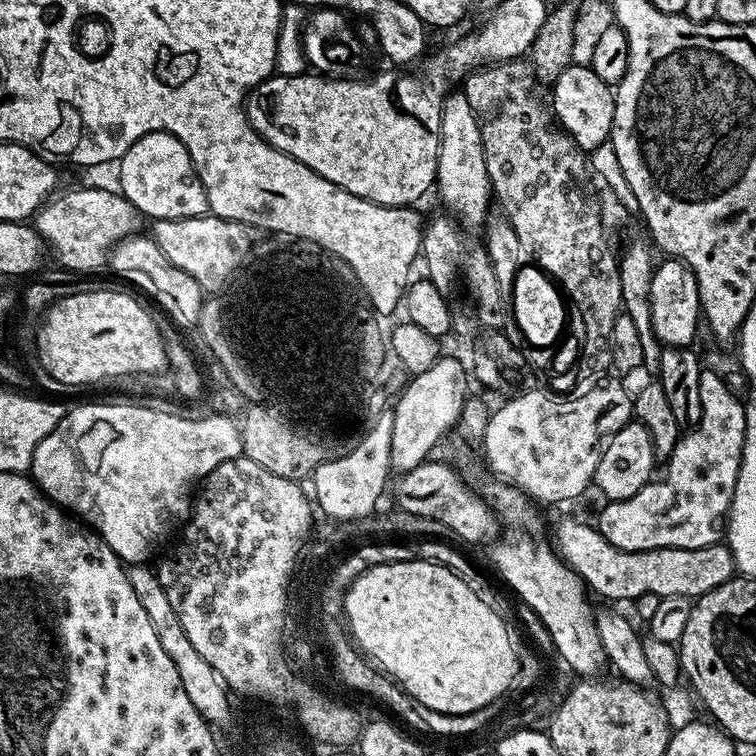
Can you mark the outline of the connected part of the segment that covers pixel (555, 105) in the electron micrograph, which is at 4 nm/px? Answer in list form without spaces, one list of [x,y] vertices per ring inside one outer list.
[[[571,63],[566,70],[562,70],[562,74],[558,74],[550,92],[552,92],[550,111],[555,123],[568,133],[577,148],[585,154],[591,154],[595,148],[603,149],[612,135],[616,105],[616,97],[610,85],[602,82],[602,78],[598,78],[598,74],[594,74],[590,66]]]

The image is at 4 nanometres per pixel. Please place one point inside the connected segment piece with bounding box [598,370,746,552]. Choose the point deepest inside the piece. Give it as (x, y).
(690, 510)

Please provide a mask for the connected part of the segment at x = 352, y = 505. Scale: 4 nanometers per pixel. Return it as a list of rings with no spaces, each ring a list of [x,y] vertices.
[[[385,410],[372,420],[368,433],[357,439],[342,458],[325,460],[318,465],[310,477],[312,488],[316,491],[315,503],[328,516],[333,516],[336,522],[360,520],[371,516],[377,511],[376,503],[380,495],[385,494],[390,484],[388,472],[393,469],[390,462],[390,434],[394,426],[391,411]]]

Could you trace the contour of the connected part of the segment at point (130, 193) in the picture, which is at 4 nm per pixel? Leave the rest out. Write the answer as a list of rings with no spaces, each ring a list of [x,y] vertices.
[[[151,132],[138,138],[138,142],[126,150],[121,164],[119,191],[139,210],[141,217],[152,216],[153,221],[181,220],[208,212],[206,190],[198,178],[194,162],[186,146],[168,132]]]

